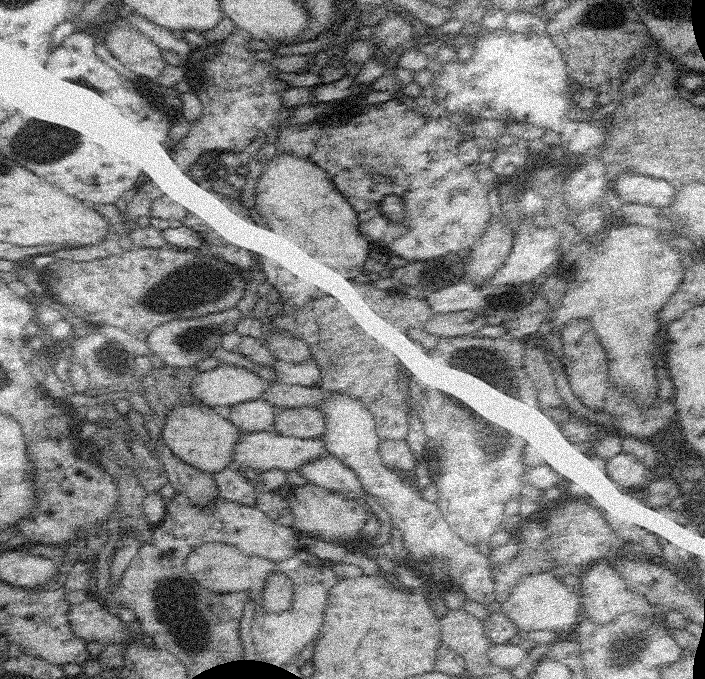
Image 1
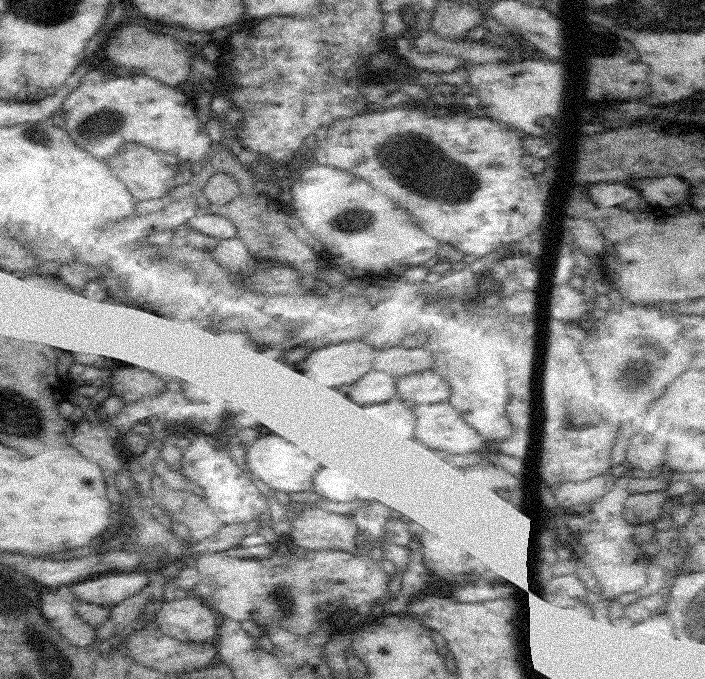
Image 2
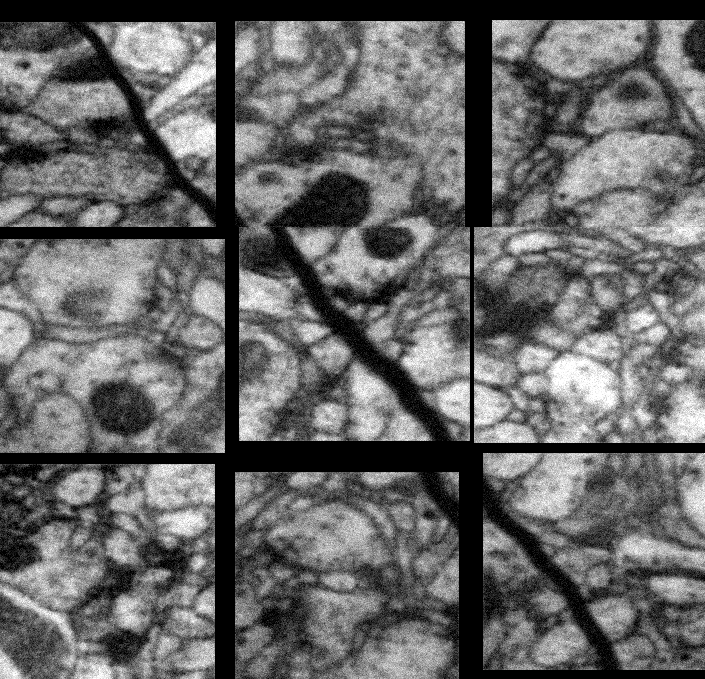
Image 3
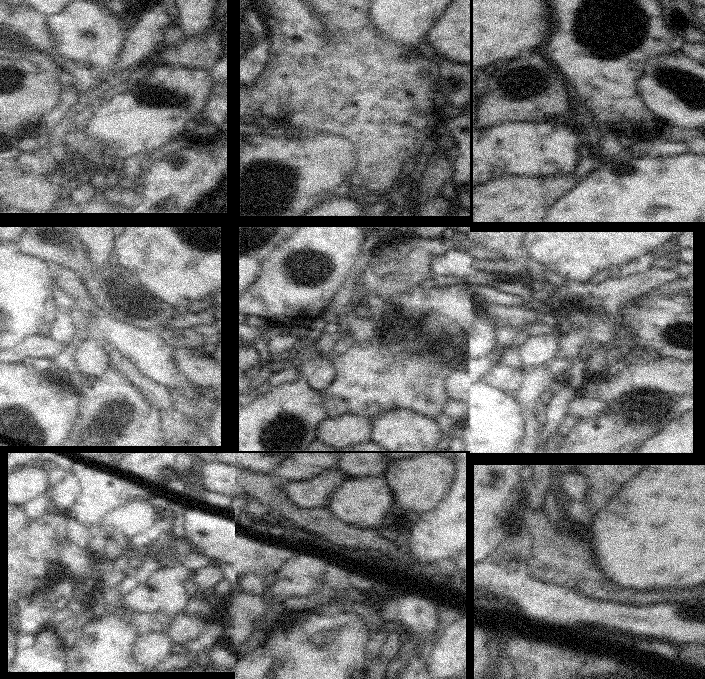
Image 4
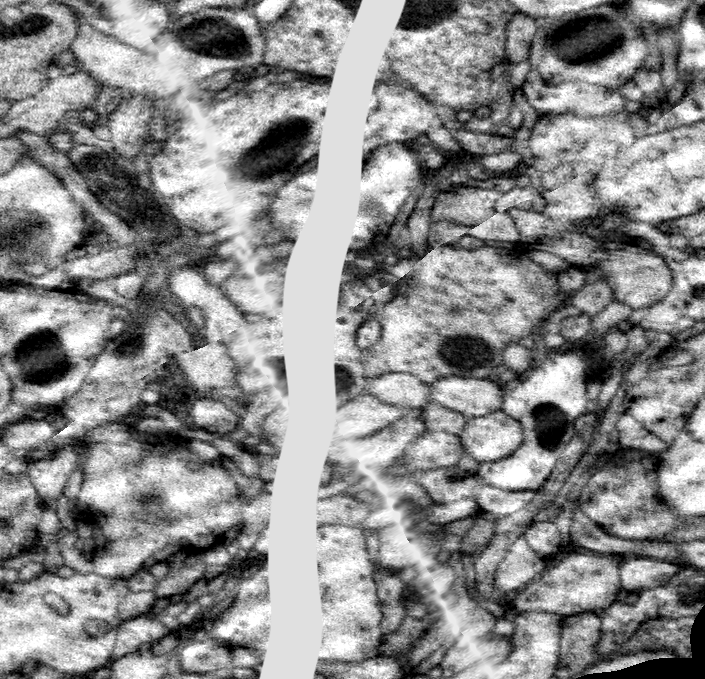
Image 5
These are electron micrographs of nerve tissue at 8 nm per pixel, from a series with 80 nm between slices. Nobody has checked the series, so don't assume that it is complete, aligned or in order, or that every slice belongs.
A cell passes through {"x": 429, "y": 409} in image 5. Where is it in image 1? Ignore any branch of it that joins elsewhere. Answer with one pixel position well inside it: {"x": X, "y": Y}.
{"x": 256, "y": 417}

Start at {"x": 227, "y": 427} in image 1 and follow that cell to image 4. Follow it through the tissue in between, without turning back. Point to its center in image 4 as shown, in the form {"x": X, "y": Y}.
{"x": 421, "y": 484}

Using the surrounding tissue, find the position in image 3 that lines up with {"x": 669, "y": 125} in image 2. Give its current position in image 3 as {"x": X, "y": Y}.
{"x": 32, "y": 145}

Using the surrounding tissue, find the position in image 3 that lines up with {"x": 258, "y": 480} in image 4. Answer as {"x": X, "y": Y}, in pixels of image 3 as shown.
{"x": 384, "y": 413}

